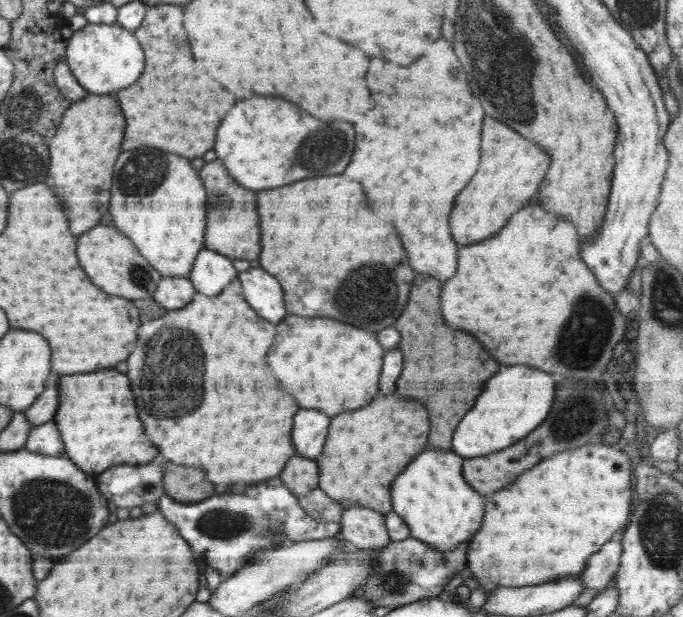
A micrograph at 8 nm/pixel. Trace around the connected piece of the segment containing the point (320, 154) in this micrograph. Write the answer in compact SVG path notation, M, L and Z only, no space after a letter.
M252 96L238 102L222 120L216 134L216 156L238 184L253 191L286 186L304 178L344 172L354 152L352 124L322 122L284 98Z

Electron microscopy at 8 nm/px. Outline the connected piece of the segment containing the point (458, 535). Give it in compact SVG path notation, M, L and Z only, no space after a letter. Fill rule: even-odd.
M426 448L390 486L392 511L408 526L409 536L434 549L450 552L456 545L470 542L482 524L484 496L476 492L462 474L465 458L454 451L438 452Z

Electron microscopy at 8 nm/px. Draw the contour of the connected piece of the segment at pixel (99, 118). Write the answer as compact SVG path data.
M89 93L78 101L71 101L72 104L64 112L64 118L62 118L62 124L60 124L56 136L50 140L50 146L48 146L52 160L50 160L46 184L62 200L62 208L64 208L68 222L70 222L70 232L74 236L80 236L86 230L96 226L100 222L102 214L108 210L110 188L112 188L112 178L114 178L112 168L114 168L116 158L120 154L120 144L124 140L122 136L124 136L124 126L126 126L120 104L114 98L113 94L95 95Z

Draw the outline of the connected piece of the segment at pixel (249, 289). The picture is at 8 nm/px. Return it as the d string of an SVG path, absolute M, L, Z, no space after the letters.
M254 268L238 274L237 279L241 282L246 302L252 304L262 318L276 324L286 316L284 290L272 274L262 268Z

